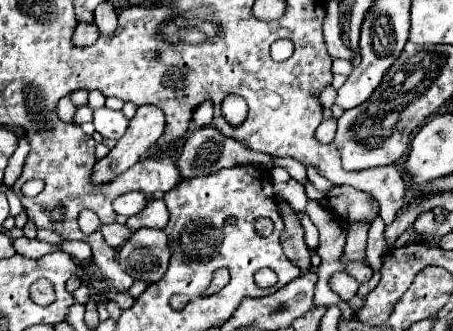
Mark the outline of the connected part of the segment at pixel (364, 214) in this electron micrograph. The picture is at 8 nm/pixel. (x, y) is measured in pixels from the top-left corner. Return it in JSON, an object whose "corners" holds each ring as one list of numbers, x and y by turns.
{"corners":[[308,181,305,191,309,199,316,199,341,221,346,221,349,216,349,223,371,223,379,215,379,203,371,195,349,185,333,185,329,191,319,192,313,183]]}

